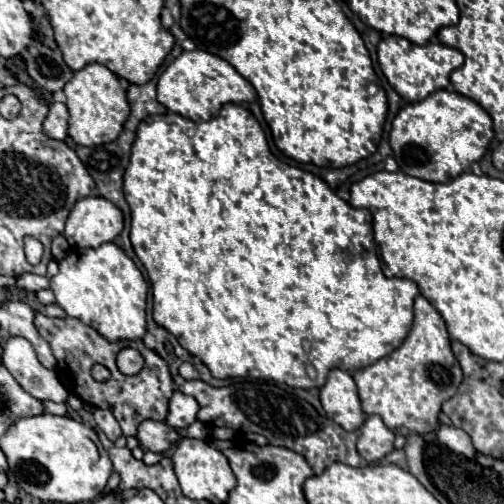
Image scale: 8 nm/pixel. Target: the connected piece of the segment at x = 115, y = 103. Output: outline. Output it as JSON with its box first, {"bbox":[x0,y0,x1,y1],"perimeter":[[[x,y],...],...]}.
{"bbox":[64,63,130,145],"perimeter":[[[90,63],[74,73],[74,77],[64,85],[66,95],[66,107],[68,107],[68,137],[76,145],[104,145],[114,139],[118,139],[118,133],[122,133],[126,117],[130,115],[130,105],[126,101],[126,93],[120,87],[118,77],[106,69],[104,65]]]}

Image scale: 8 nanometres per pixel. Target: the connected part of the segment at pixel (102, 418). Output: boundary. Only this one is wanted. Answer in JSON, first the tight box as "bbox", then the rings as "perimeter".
{"bbox":[94,409,122,441],"perimeter":[[[94,409],[94,419],[96,419],[96,425],[106,433],[106,437],[110,441],[116,441],[120,435],[122,435],[122,429],[116,421],[116,417],[110,413],[110,411],[104,411],[104,409]]]}

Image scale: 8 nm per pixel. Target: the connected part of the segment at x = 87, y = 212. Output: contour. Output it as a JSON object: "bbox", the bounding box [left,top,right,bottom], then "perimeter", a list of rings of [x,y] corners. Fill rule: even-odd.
{"bbox":[64,197,122,249],"perimeter":[[[84,197],[72,205],[64,237],[74,249],[88,249],[114,241],[122,227],[122,213],[114,203],[104,197]]]}

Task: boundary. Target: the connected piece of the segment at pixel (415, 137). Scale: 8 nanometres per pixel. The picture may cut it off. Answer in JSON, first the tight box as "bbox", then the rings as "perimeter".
{"bbox":[390,91,494,183],"perimeter":[[[434,91],[424,101],[410,103],[400,109],[392,121],[390,147],[400,171],[406,175],[446,183],[464,171],[470,171],[474,161],[486,153],[494,137],[494,127],[490,115],[472,99],[456,91]]]}

